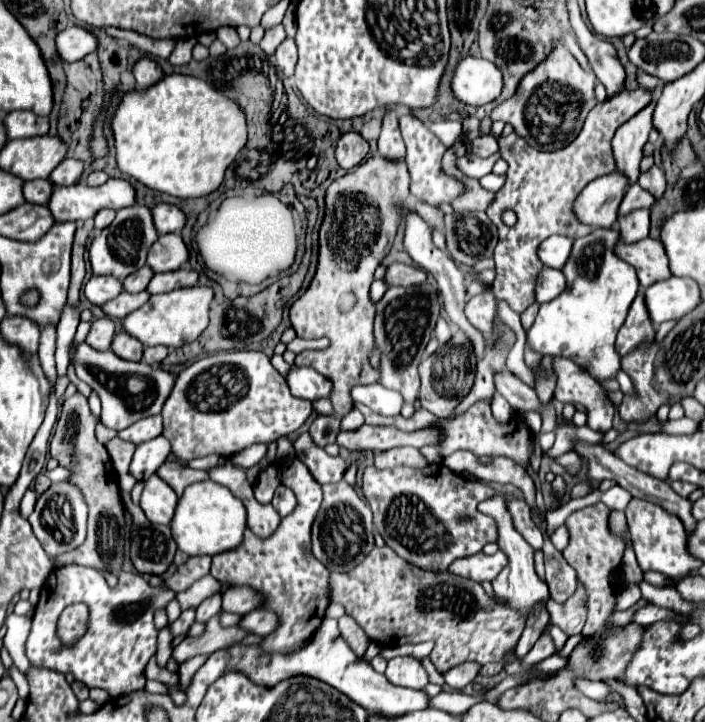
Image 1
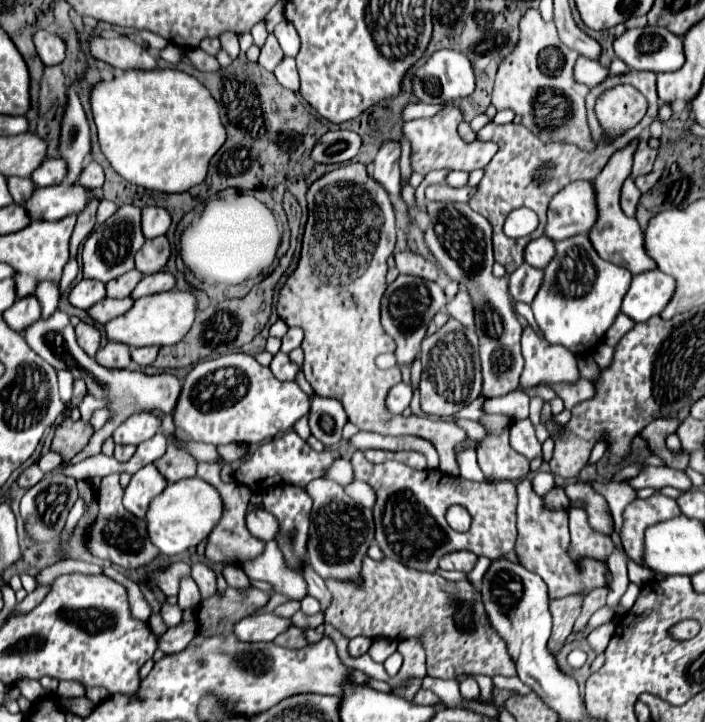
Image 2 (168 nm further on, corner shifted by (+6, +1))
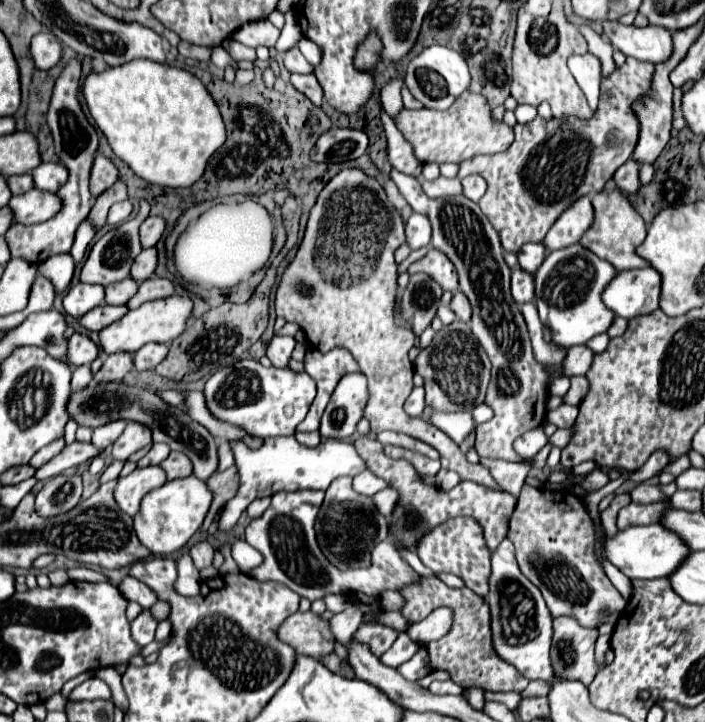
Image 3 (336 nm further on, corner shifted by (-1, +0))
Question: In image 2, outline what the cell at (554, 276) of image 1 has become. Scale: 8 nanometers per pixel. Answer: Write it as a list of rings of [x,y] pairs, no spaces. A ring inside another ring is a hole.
[[[522,264],[518,270],[514,270],[508,278],[508,290],[516,302],[530,304],[536,296],[536,290],[540,290],[540,282],[544,278],[544,270]]]

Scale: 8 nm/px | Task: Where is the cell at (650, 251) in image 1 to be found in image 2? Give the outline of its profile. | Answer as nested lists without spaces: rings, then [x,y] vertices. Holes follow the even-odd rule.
[[[632,140],[624,148],[616,150],[616,154],[612,154],[612,160],[608,160],[608,164],[600,172],[600,176],[594,180],[596,202],[598,202],[598,220],[590,230],[590,240],[596,248],[596,252],[600,254],[600,258],[604,258],[616,266],[622,266],[622,268],[630,270],[632,274],[642,274],[642,272],[654,270],[656,262],[644,250],[644,232],[640,230],[638,222],[634,218],[628,218],[620,208],[620,190],[622,190],[624,178],[628,178],[632,172],[632,154],[636,152],[636,146],[638,146],[638,140]]]

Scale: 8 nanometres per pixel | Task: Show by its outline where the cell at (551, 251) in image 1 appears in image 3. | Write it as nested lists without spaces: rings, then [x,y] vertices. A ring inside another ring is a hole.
[[[527,243],[523,251],[517,251],[519,267],[527,273],[535,273],[543,263],[543,259],[545,259],[545,247],[541,243]]]

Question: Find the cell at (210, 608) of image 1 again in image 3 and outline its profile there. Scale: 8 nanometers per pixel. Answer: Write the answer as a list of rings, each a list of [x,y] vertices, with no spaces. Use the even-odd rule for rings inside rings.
[[[199,541],[199,543],[195,543],[195,545],[189,549],[189,553],[191,553],[191,557],[193,557],[195,567],[197,567],[197,569],[203,569],[203,567],[209,567],[209,565],[211,565],[215,549],[213,549],[213,545],[211,545],[209,541]]]

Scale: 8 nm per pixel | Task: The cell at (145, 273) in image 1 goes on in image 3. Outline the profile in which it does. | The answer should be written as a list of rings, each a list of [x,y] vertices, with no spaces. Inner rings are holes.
[[[123,279],[119,283],[111,283],[105,289],[105,303],[107,305],[125,305],[137,291],[137,283],[133,279]]]

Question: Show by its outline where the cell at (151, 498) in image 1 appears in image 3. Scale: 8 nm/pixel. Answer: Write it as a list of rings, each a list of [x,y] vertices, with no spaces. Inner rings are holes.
[[[159,465],[145,467],[145,469],[137,467],[127,477],[117,479],[113,495],[115,495],[115,501],[119,503],[121,511],[125,511],[127,515],[135,515],[139,511],[139,503],[141,503],[143,495],[161,487],[165,481],[167,481],[165,471]]]

